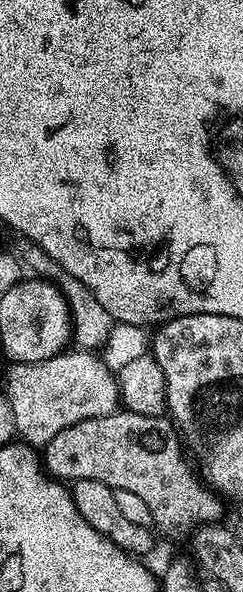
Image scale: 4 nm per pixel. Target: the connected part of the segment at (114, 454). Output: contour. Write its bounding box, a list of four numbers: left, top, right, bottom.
[42,408,225,539]

